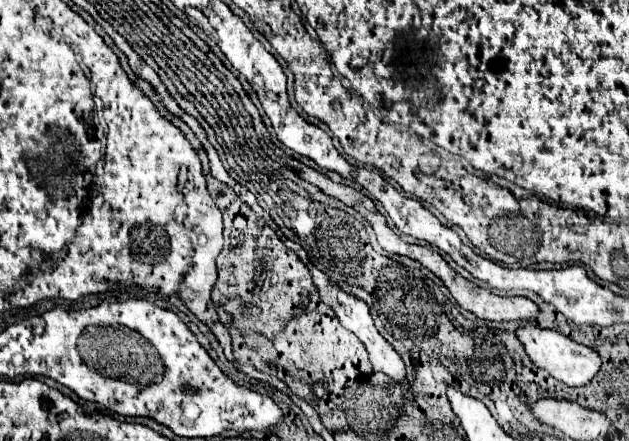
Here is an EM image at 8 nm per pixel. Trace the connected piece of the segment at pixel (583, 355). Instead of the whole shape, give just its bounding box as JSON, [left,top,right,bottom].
[516,324,600,386]

